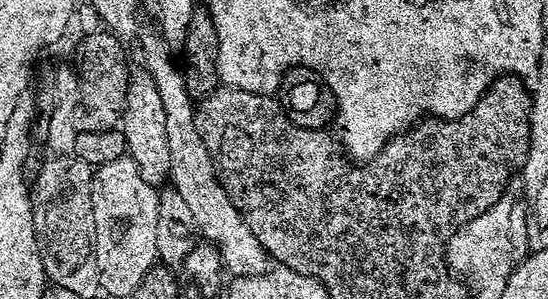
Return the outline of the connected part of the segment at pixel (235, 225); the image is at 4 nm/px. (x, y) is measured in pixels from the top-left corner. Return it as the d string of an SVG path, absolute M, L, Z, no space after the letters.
M154 33L145 39L144 70L155 81L159 97L163 100L163 109L167 112L167 146L171 148L171 185L181 193L188 204L198 232L219 250L224 268L235 277L263 275L269 269L268 254L253 230L231 201L226 190L221 187L217 170L203 137L199 137L195 99L189 95L185 84L185 71L173 60L174 52L160 34Z

